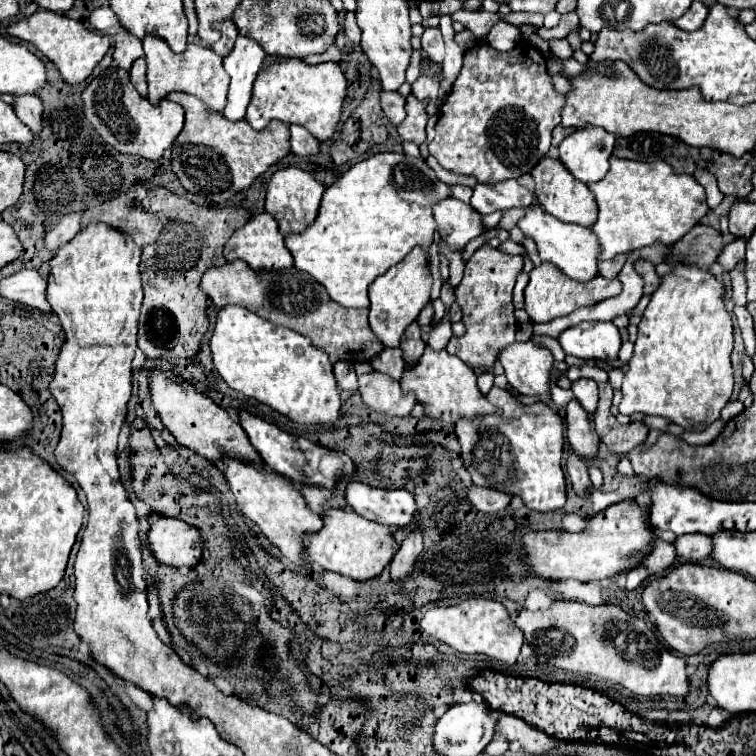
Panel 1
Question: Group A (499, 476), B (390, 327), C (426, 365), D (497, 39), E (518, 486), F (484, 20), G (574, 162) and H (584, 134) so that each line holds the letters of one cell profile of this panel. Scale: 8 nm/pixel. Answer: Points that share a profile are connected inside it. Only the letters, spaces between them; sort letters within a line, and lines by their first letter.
A E
B
C
D
F
G H

